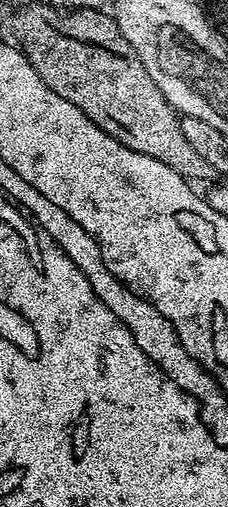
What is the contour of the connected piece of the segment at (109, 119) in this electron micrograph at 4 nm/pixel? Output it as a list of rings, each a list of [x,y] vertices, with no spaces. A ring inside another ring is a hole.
[[[17,25],[21,45],[18,47],[29,61],[29,65],[37,65],[37,73],[57,97],[65,97],[69,105],[77,105],[93,125],[97,125],[109,137],[113,137],[121,145],[133,149],[137,153],[145,153],[145,157],[153,157],[157,161],[165,161],[169,169],[183,176],[188,181],[212,178],[211,167],[185,141],[185,133],[181,133],[181,118],[169,101],[165,101],[165,93],[153,85],[153,77],[141,65],[141,57],[137,53],[127,53],[123,45],[123,55],[103,55],[97,57],[95,49],[87,47],[87,41],[65,37],[61,39],[45,25]],[[101,63],[103,71],[95,73],[95,65]]]

